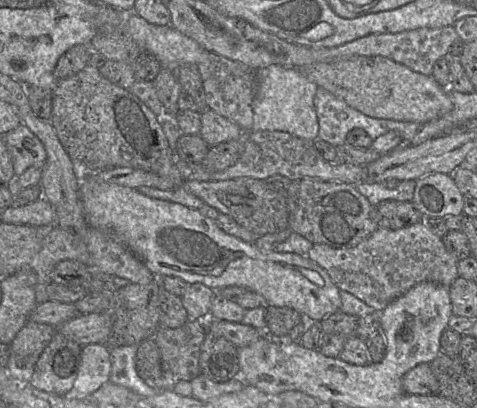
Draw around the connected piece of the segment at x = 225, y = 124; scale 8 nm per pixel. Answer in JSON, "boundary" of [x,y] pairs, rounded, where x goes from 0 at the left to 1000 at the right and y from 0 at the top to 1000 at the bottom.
{"boundary":[[[440,267],[421,272],[421,316],[417,331],[440,360],[499,343],[507,333],[507,324],[507,316],[495,301],[453,275]]]}

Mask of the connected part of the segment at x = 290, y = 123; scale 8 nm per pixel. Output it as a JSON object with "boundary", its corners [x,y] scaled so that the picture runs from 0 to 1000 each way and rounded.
{"boundary":[[[566,159],[539,176],[530,245],[528,321],[593,321],[627,338],[667,341],[669,304],[658,262],[665,206],[648,199],[623,167]]]}

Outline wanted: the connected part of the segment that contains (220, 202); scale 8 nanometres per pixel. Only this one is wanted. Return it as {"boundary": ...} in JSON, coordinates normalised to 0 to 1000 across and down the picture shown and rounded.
{"boundary":[[[505,434],[470,444],[432,446],[405,441],[386,444],[375,463],[386,463],[388,468],[413,480],[432,502],[451,510],[463,525],[482,529],[501,551],[541,578],[581,571],[606,556],[602,483],[595,475],[585,473],[572,458],[564,458],[553,441],[522,434]]]}

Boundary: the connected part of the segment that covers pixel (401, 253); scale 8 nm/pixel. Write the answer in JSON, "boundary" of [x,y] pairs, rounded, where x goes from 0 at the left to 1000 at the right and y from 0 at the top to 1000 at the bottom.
{"boundary":[[[891,542],[832,564],[792,559],[748,603],[736,608],[713,610],[683,598],[656,598],[644,630],[677,657],[713,711],[732,716],[788,762],[803,762],[813,745],[878,694],[910,691],[943,703],[962,679],[962,637],[935,610],[927,583],[908,571]]]}

